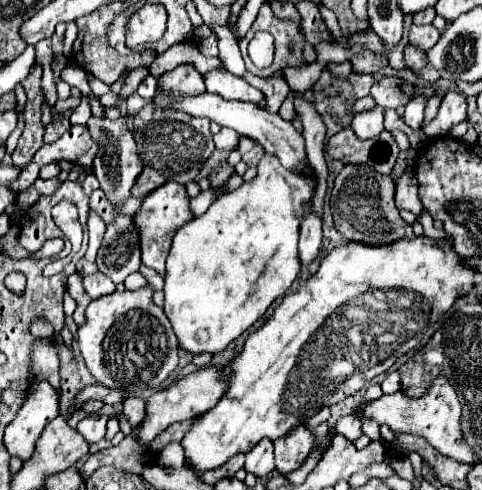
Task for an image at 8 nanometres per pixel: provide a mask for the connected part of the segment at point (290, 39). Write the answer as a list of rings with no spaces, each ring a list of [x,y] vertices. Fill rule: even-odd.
[[[268,2],[260,8],[258,19],[254,21],[250,30],[238,45],[242,56],[244,56],[248,72],[252,72],[256,76],[270,76],[278,68],[284,68],[284,66],[302,66],[304,64],[300,26],[294,24],[294,22],[290,22],[290,20],[276,18]],[[260,30],[270,32],[274,36],[274,42],[276,42],[276,62],[272,66],[268,66],[268,68],[256,68],[254,62],[250,60],[250,56],[248,56],[248,44],[256,32]]]

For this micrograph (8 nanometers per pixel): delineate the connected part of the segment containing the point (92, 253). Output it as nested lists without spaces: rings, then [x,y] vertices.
[[[92,212],[88,218],[88,232],[90,232],[90,242],[88,242],[88,250],[86,250],[86,260],[94,262],[96,254],[100,250],[100,244],[104,240],[104,232],[106,232],[106,224]]]

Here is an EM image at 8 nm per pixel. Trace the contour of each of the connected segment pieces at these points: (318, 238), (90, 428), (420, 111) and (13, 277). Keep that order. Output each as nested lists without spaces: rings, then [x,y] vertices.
[[[310,210],[310,218],[302,222],[300,228],[300,262],[304,266],[312,264],[312,260],[318,256],[320,250],[320,242],[322,242],[322,220],[318,220],[318,216]]]
[[[88,414],[84,420],[78,422],[76,430],[80,430],[82,438],[90,444],[94,442],[100,442],[104,436],[106,436],[106,422],[108,422],[108,416],[106,414]]]
[[[416,94],[408,104],[406,104],[406,114],[404,114],[404,120],[408,126],[412,128],[420,128],[422,126],[422,120],[424,120],[424,108],[428,104],[428,96],[424,94]]]
[[[21,272],[10,273],[4,280],[5,286],[20,295],[26,286],[26,278]]]

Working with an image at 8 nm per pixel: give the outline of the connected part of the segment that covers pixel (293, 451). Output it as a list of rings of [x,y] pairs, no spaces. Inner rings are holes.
[[[296,426],[286,436],[274,440],[274,456],[276,456],[276,470],[280,474],[288,474],[296,470],[304,458],[314,448],[314,436],[306,426]]]

